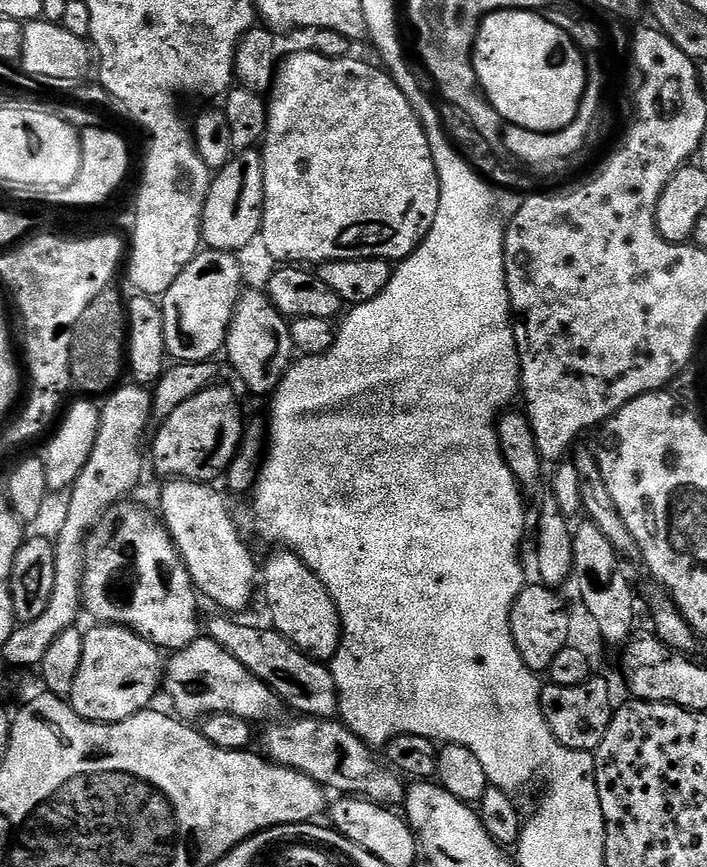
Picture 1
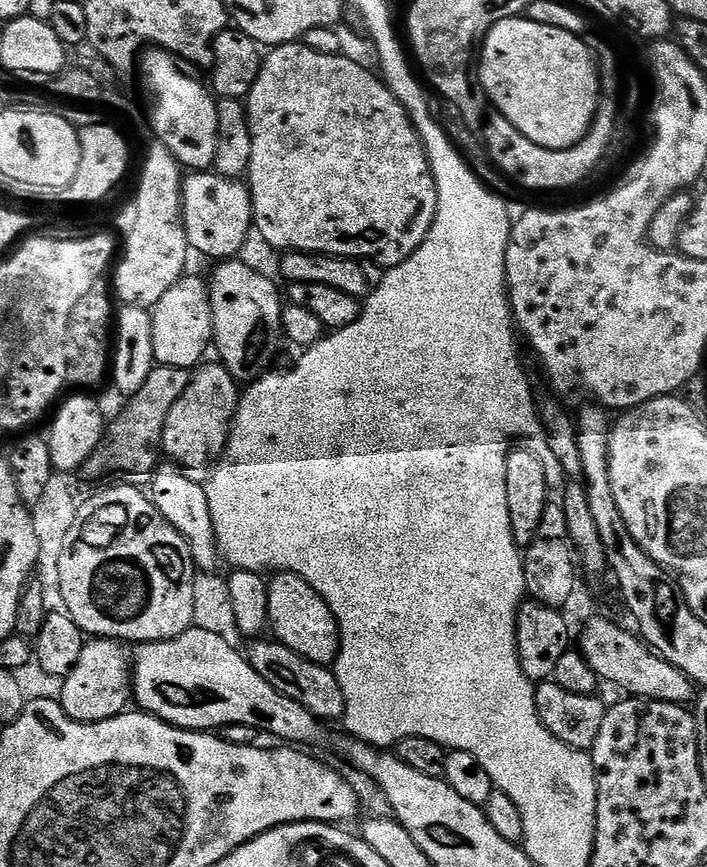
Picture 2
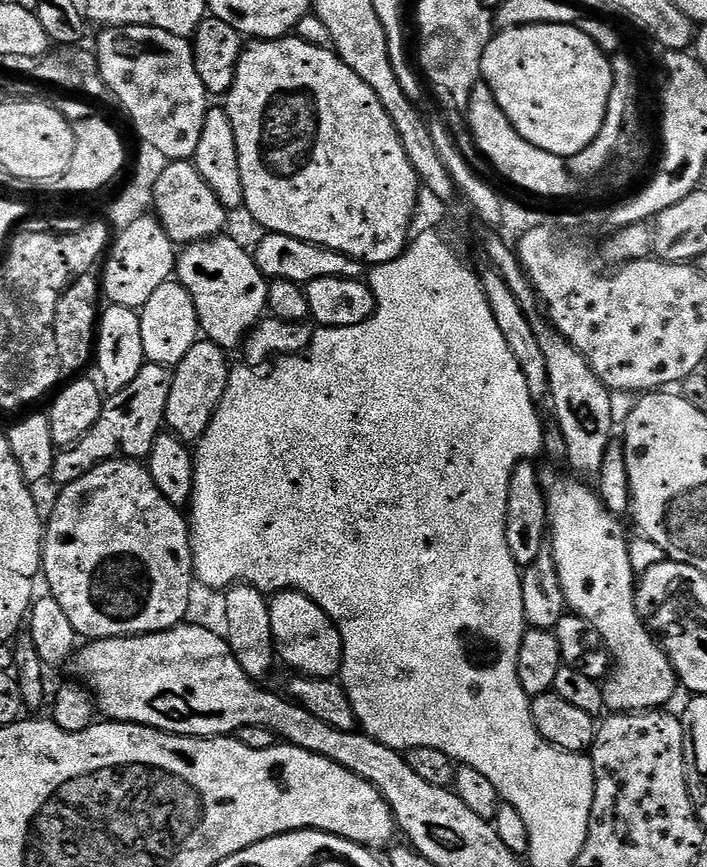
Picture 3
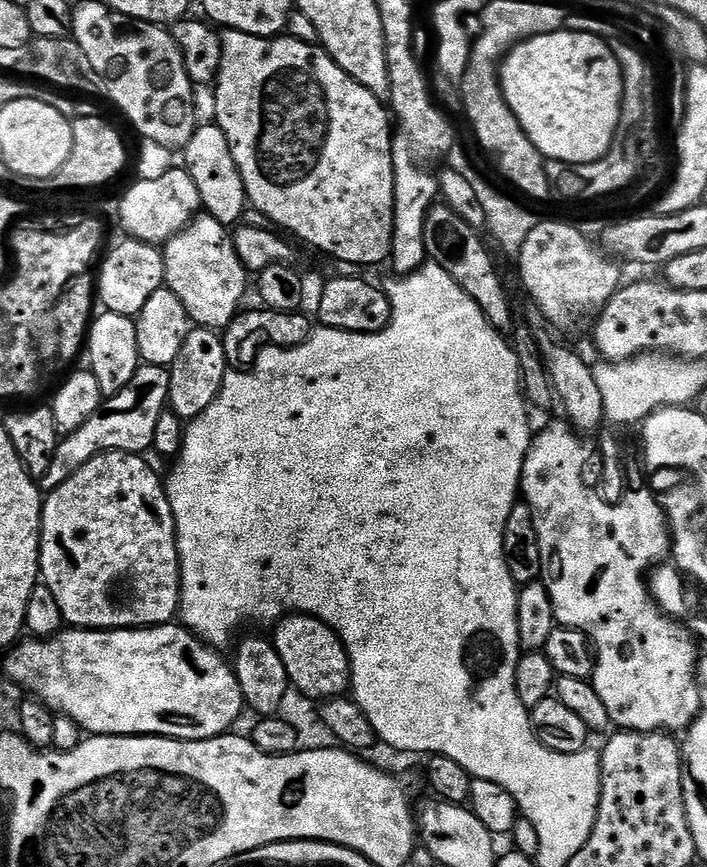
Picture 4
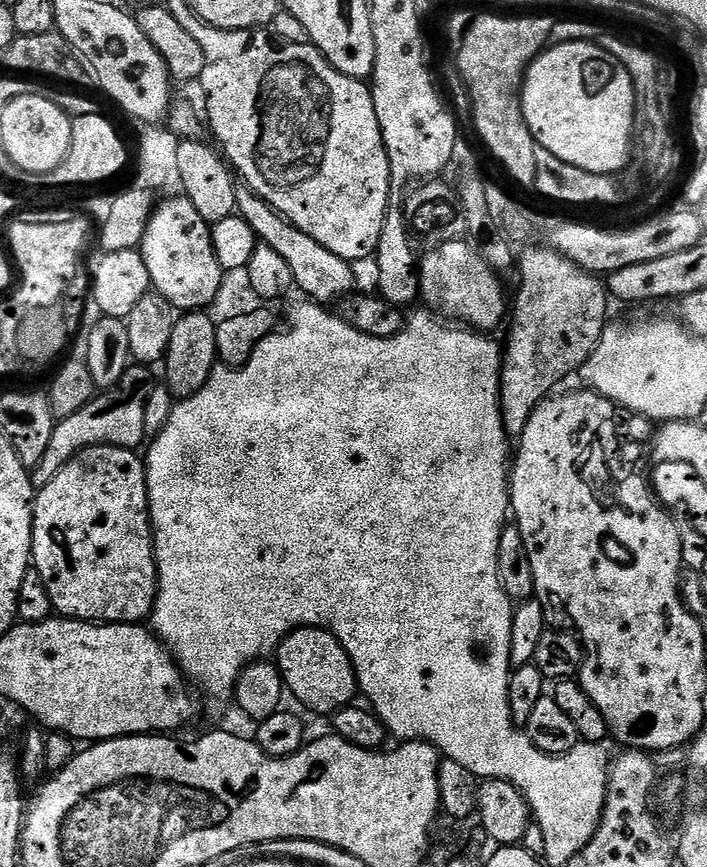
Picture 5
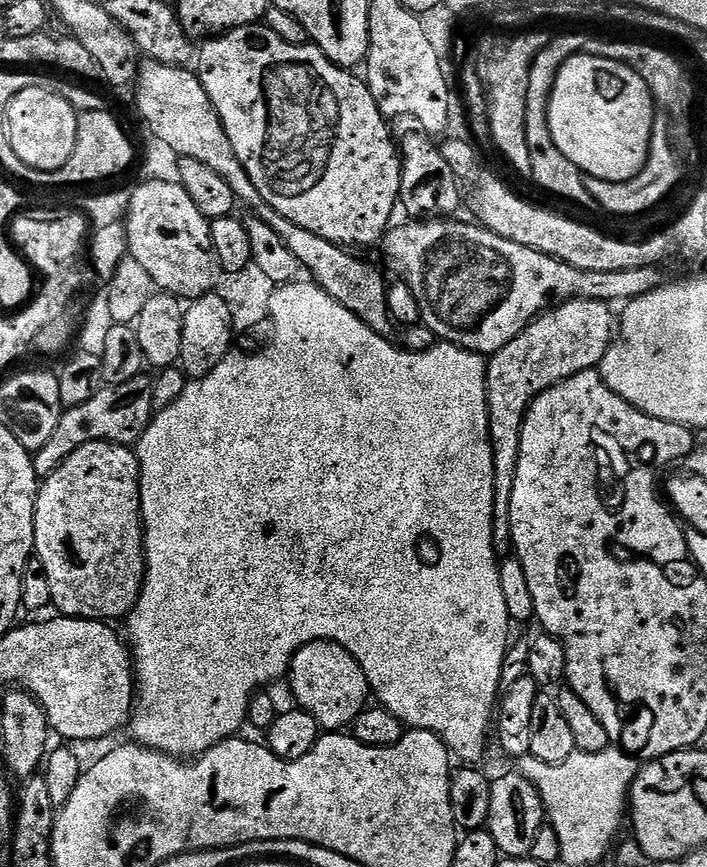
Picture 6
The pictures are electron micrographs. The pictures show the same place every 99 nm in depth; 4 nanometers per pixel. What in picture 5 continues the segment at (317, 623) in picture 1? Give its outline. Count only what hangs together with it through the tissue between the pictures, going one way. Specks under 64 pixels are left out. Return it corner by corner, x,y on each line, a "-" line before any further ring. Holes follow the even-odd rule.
295,628
280,643
279,656
278,667
281,678
284,680
285,689
296,695
298,701
304,703
310,711
316,712
318,715
331,717
339,712
341,708
349,707
355,701
352,699
358,696
356,671
352,665
352,659
346,654
342,642
338,642
338,638
334,638
334,634
330,634
321,628

